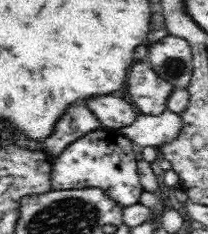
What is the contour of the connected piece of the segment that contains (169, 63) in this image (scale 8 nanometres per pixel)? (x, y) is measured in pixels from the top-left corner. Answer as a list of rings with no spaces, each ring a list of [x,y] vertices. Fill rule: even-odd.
[[[165,36],[160,42],[148,46],[151,68],[167,82],[178,89],[187,88],[192,72],[192,51],[190,45],[177,36]]]

